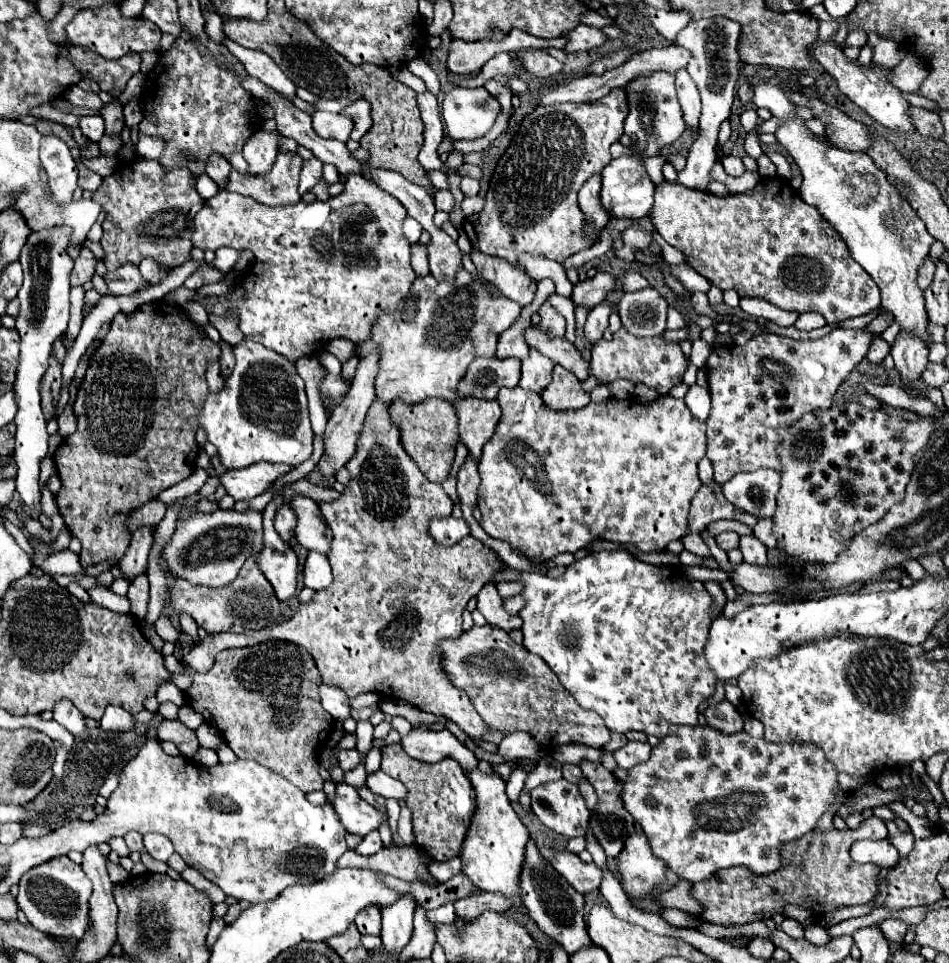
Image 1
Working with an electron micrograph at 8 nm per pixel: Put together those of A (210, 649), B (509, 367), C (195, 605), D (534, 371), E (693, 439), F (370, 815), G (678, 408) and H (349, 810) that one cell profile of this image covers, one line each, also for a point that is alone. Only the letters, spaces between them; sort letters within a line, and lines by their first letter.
A
B
C
D
E G
F H

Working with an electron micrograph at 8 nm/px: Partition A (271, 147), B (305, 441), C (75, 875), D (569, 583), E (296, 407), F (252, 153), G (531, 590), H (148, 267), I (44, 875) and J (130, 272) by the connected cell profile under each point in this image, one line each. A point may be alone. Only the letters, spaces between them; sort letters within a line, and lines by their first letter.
A F
B E
C I
D G
H
J

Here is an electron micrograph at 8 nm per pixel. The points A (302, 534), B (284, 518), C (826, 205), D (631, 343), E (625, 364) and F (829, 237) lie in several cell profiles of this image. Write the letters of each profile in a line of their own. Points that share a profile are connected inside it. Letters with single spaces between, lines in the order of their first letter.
A
B
C
D E
F

